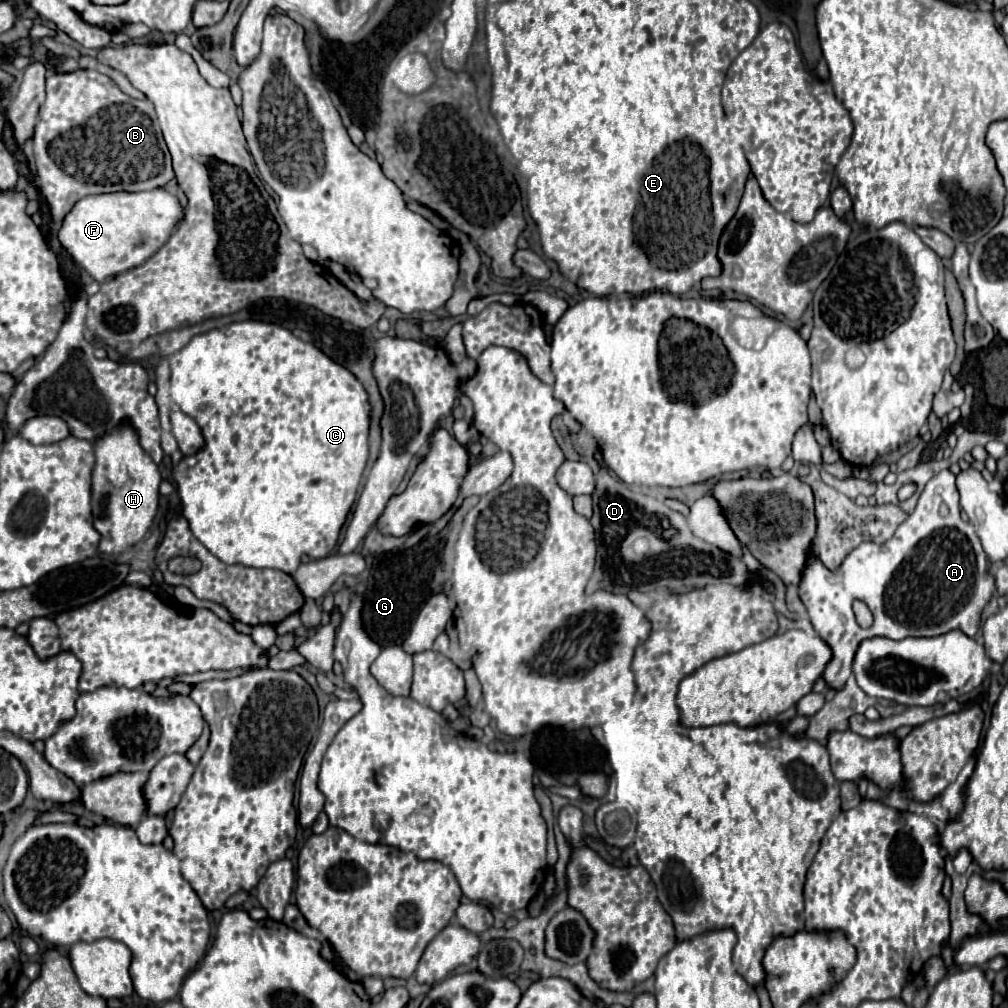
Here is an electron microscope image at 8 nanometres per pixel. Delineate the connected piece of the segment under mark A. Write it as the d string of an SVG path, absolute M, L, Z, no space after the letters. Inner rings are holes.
M944 469L928 481L916 509L896 529L890 541L882 545L860 543L834 571L828 571L820 563L814 545L810 547L800 579L800 599L808 609L816 633L832 649L832 659L822 673L822 679L830 689L840 691L844 687L852 673L856 647L864 639L936 637L952 629L960 629L968 637L976 635L980 613L996 587L980 539L976 539L972 525L960 517L958 497L956 475L950 473L950 469ZM854 599L864 601L872 609L872 627L862 629L856 623L852 611Z

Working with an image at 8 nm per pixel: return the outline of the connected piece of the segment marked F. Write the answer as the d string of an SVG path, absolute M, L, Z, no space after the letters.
M164 189L90 195L78 201L76 207L66 215L58 231L58 239L80 267L102 283L104 279L134 269L152 257L168 241L172 229L182 219L184 207L176 195Z

